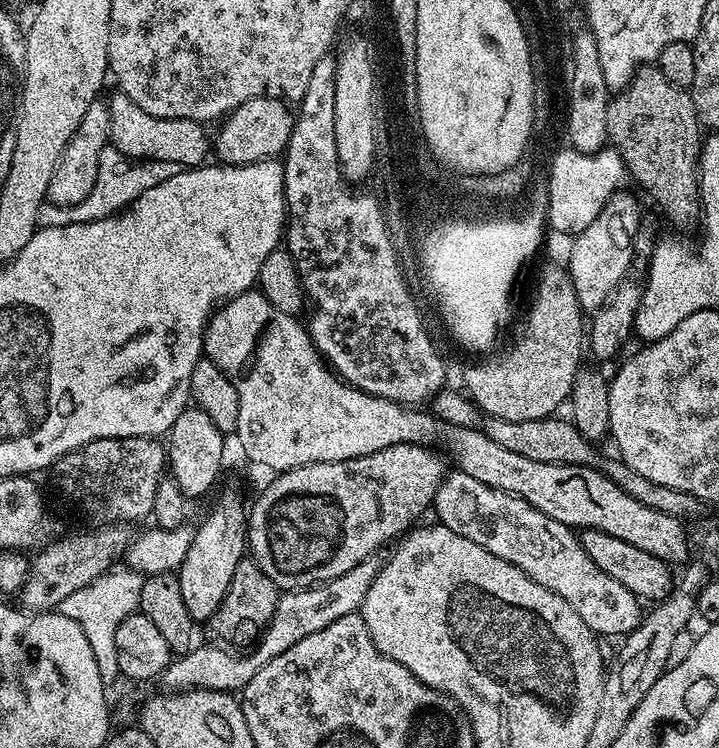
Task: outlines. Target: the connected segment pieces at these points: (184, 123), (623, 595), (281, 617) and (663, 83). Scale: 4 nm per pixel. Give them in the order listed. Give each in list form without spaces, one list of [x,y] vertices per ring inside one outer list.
[[[113,91],[106,103],[110,122],[108,123],[108,139],[111,147],[117,148],[131,160],[157,160],[158,162],[178,162],[185,169],[199,168],[209,159],[210,136],[204,133],[205,125],[198,120],[186,118],[154,118],[154,114],[146,114],[138,102],[130,102],[122,91]]]
[[[452,470],[438,486],[434,501],[435,519],[450,530],[478,542],[490,554],[509,560],[534,582],[538,582],[574,607],[586,626],[596,635],[625,636],[640,624],[644,608],[638,596],[605,574],[592,562],[577,533],[564,523],[555,522],[542,510],[522,498],[470,478],[470,474]]]
[[[369,558],[358,562],[354,570],[325,584],[285,591],[276,603],[274,618],[268,629],[260,635],[251,650],[245,651],[248,652],[245,656],[231,656],[227,652],[229,651],[227,647],[215,648],[212,644],[201,643],[193,647],[192,651],[187,652],[185,656],[173,659],[166,680],[169,680],[176,690],[205,688],[230,693],[243,690],[250,682],[250,678],[254,678],[254,674],[258,674],[258,670],[266,666],[266,662],[290,650],[294,642],[302,642],[302,638],[307,638],[309,634],[330,626],[330,622],[338,622],[338,618],[346,614],[359,613],[362,602],[366,598],[366,590],[370,590],[370,582],[374,582],[374,578],[380,573],[380,565],[379,559]]]
[[[655,66],[640,68],[632,75],[631,82],[609,99],[606,110],[608,144],[624,159],[627,175],[631,179],[633,176],[660,203],[661,210],[678,228],[688,228],[702,216],[698,179],[698,161],[702,151],[700,132],[702,125],[694,110],[691,91],[674,86],[674,82],[669,82]]]

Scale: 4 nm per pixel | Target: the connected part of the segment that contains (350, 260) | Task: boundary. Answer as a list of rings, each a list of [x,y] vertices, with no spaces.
[[[329,54],[321,58],[310,73],[310,82],[306,82],[306,90],[298,101],[298,111],[295,113],[296,121],[290,134],[288,147],[282,153],[284,166],[284,206],[286,209],[286,251],[292,256],[296,269],[300,271],[300,284],[304,287],[307,303],[312,308],[312,317],[306,320],[308,337],[324,357],[324,363],[351,388],[362,390],[371,396],[386,398],[395,404],[405,406],[424,406],[431,401],[433,396],[440,393],[445,387],[444,360],[436,353],[430,337],[424,333],[424,324],[420,321],[420,312],[412,301],[412,292],[404,281],[404,272],[400,269],[400,260],[396,257],[396,248],[392,245],[392,236],[388,233],[389,221],[381,208],[381,201],[376,200],[368,192],[355,192],[353,185],[342,174],[338,162],[338,142],[334,142],[334,80],[336,78],[336,56]]]

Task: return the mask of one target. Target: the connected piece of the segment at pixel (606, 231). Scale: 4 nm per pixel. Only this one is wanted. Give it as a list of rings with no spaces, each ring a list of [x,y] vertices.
[[[617,194],[609,200],[608,205],[586,226],[586,230],[575,233],[572,249],[568,252],[568,277],[572,279],[574,294],[580,303],[580,310],[585,314],[595,314],[600,307],[614,294],[614,290],[629,275],[634,255],[634,245],[636,243],[636,233],[641,231],[640,208],[636,205],[636,200],[632,196]]]

